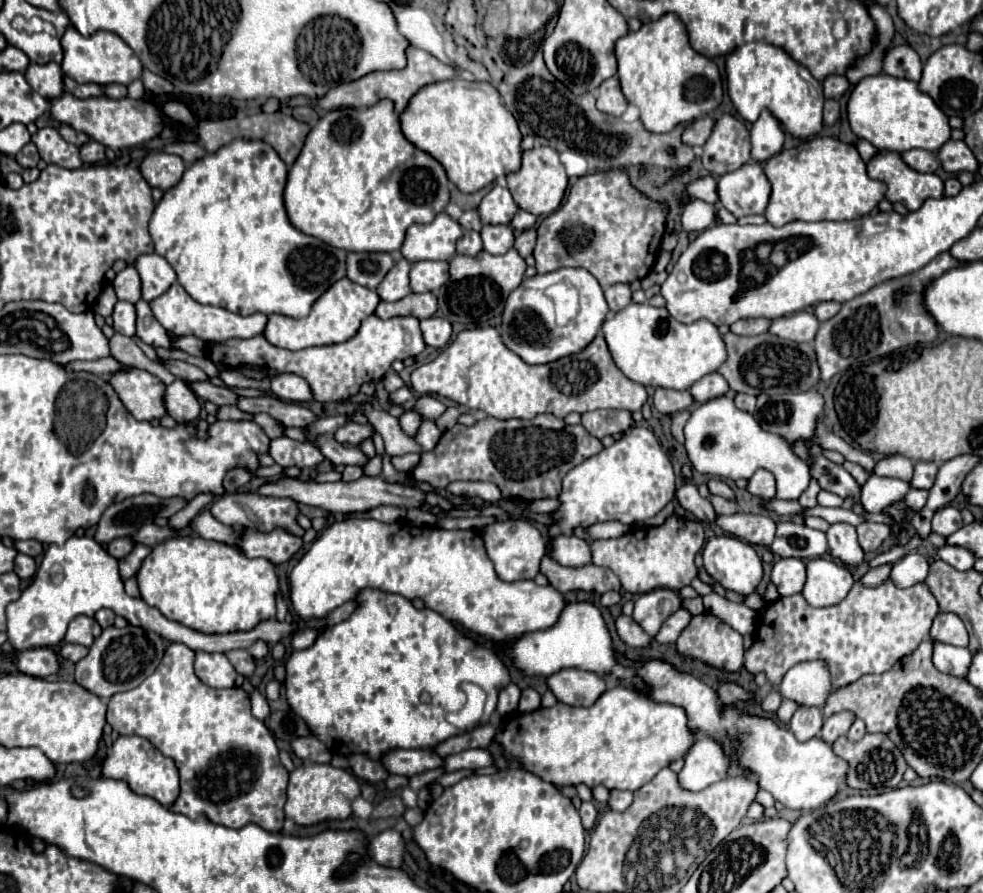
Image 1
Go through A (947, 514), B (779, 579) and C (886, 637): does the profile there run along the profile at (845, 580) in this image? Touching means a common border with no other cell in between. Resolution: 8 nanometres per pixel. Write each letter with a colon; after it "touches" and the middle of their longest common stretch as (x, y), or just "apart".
A: apart
B: touches (806, 576)
C: touches (829, 605)

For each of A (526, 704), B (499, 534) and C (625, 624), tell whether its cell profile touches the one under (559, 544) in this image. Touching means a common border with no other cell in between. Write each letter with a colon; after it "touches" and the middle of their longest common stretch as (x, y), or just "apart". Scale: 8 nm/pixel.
A: apart
B: touches (547, 546)
C: apart

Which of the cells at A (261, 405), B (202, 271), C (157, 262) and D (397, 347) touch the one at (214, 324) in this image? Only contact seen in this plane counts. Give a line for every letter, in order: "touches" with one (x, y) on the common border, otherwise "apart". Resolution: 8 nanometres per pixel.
A: apart
B: touches (217, 306)
C: touches (164, 292)
D: touches (234, 338)

